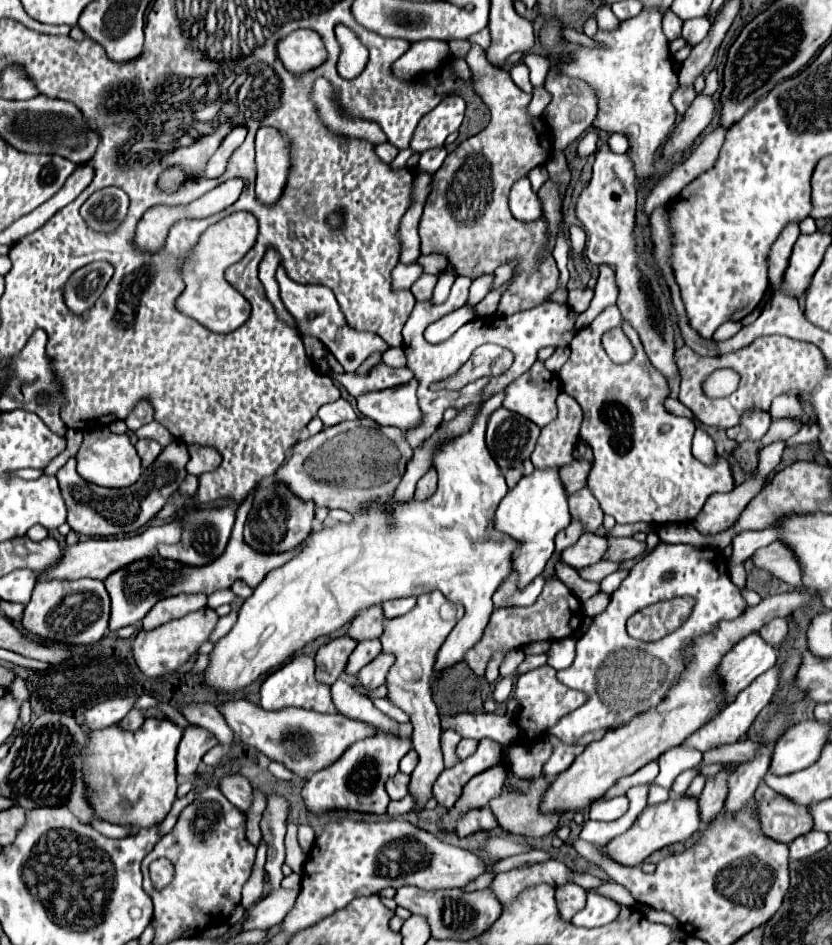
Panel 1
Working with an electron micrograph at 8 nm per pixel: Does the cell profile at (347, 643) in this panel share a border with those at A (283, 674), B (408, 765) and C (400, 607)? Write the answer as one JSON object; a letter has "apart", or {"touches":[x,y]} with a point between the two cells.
{"A":{"touches":[315,676]},"B":"apart","C":"apart"}

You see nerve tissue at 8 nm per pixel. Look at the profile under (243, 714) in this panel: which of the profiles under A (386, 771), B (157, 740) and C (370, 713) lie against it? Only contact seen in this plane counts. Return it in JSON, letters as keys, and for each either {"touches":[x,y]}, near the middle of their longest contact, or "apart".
{"A":{"touches":[341,755]},"B":"apart","C":{"touches":[358,719]}}

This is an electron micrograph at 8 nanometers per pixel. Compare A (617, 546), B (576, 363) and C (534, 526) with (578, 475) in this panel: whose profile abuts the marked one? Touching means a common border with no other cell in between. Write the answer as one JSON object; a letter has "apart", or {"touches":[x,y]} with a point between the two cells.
{"A":"apart","B":{"touches":[588,473]},"C":{"touches":[562,483]}}

